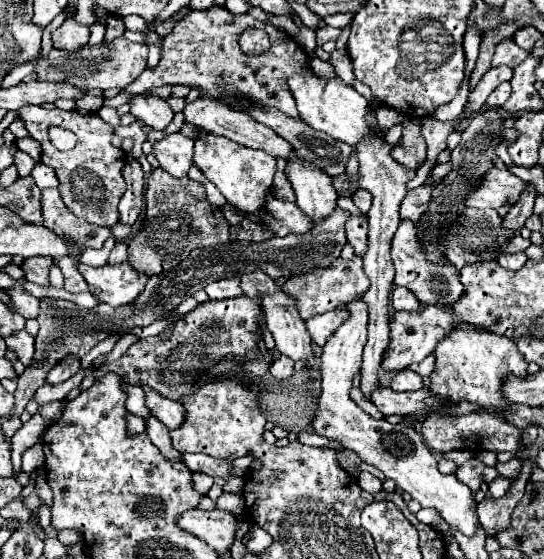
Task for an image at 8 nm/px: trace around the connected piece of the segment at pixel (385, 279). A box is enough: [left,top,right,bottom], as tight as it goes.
[357,137,415,400]

